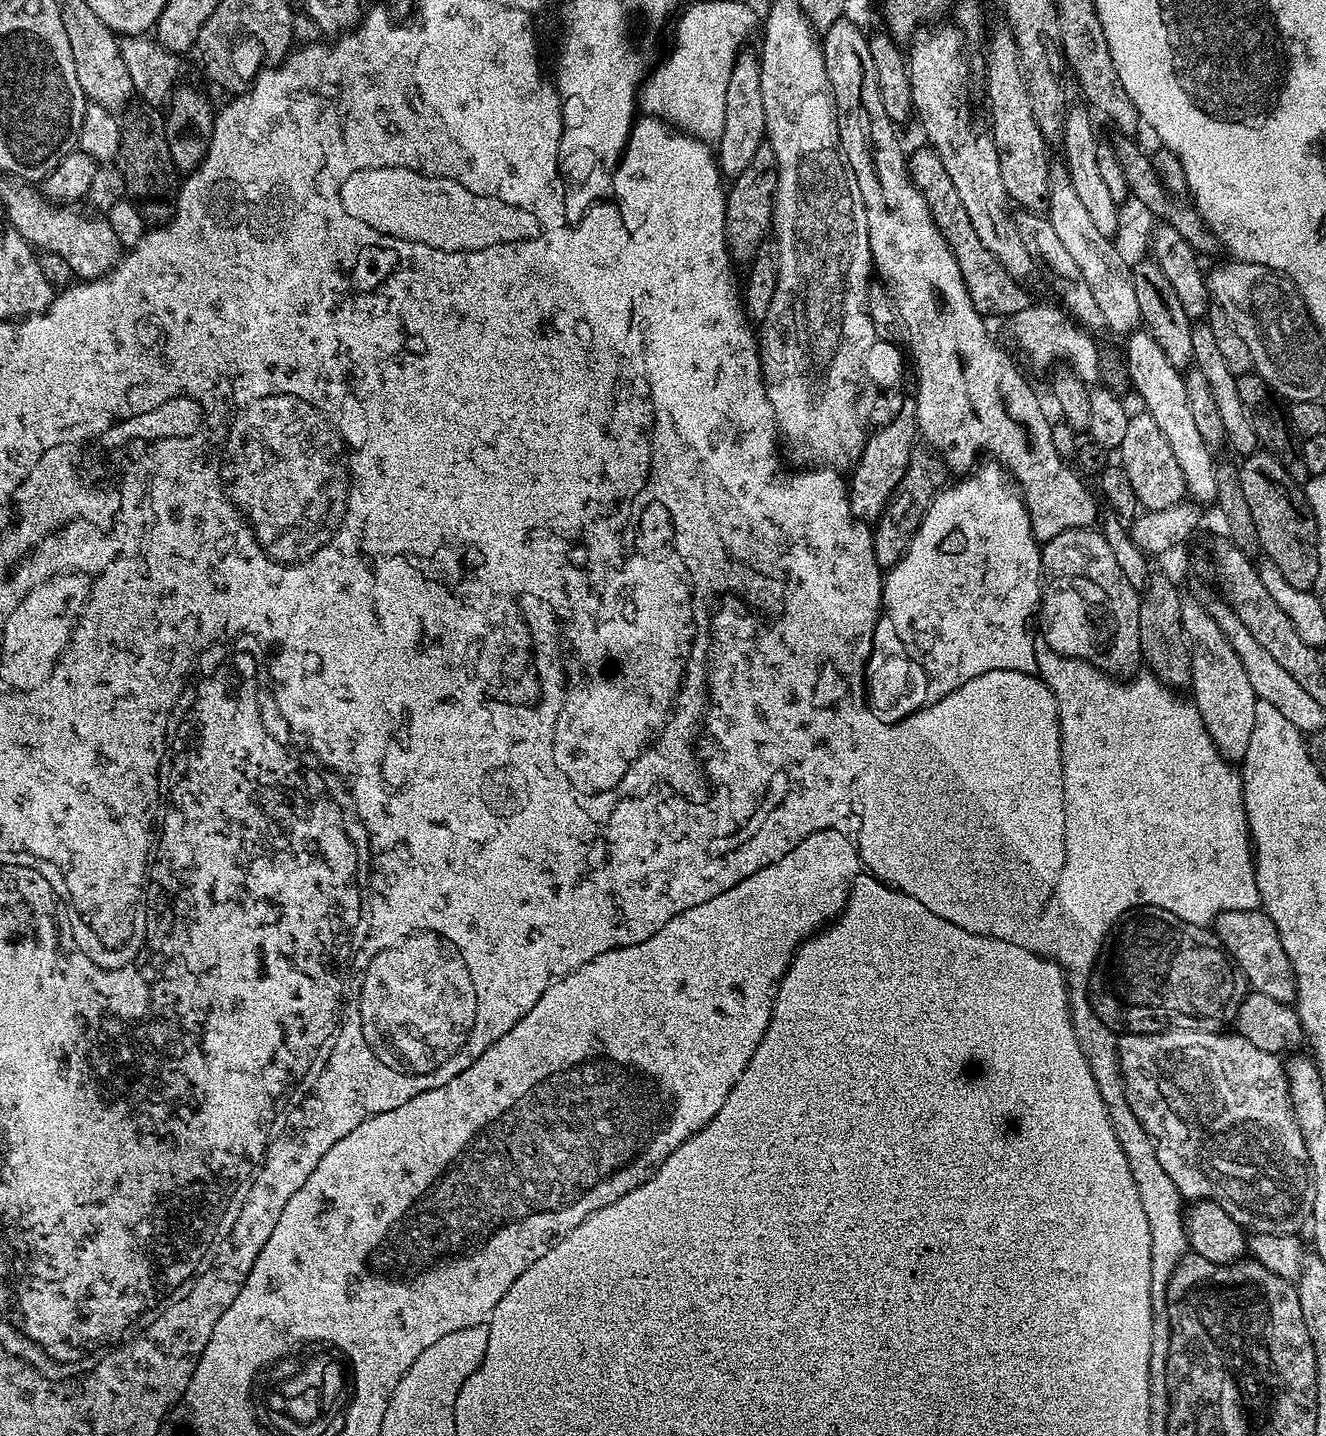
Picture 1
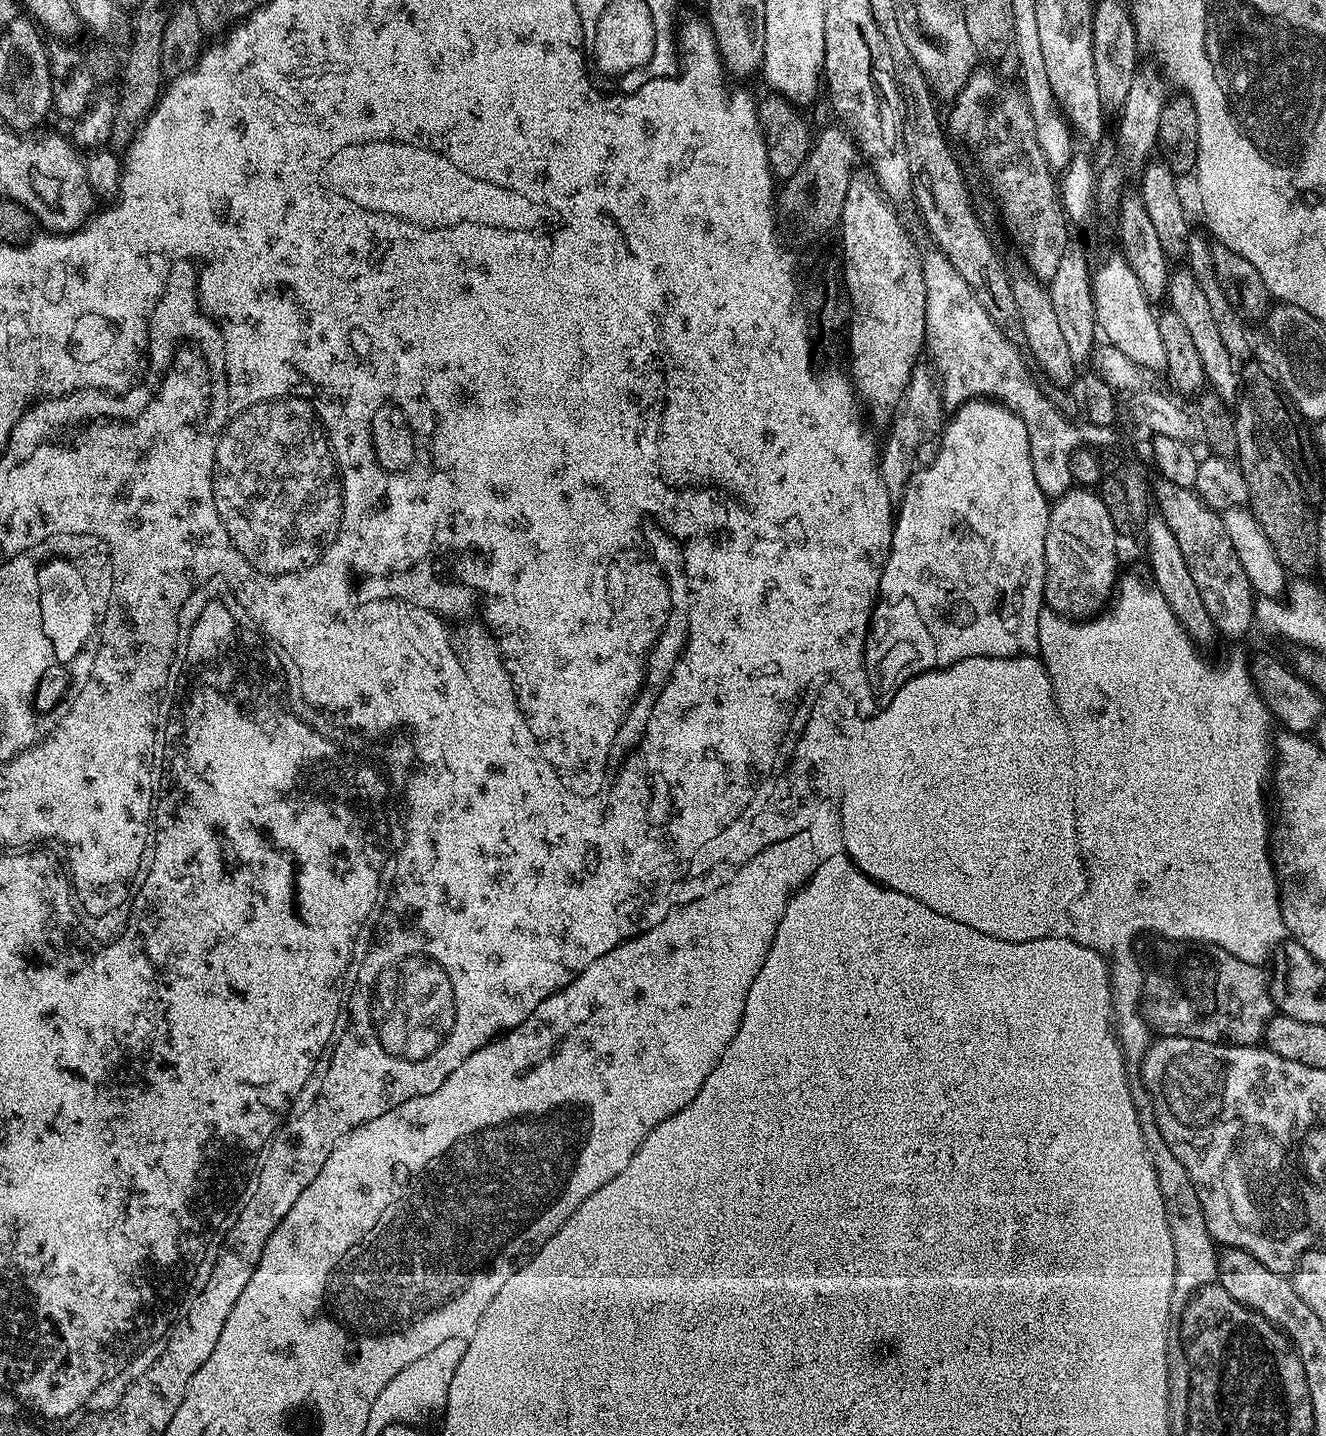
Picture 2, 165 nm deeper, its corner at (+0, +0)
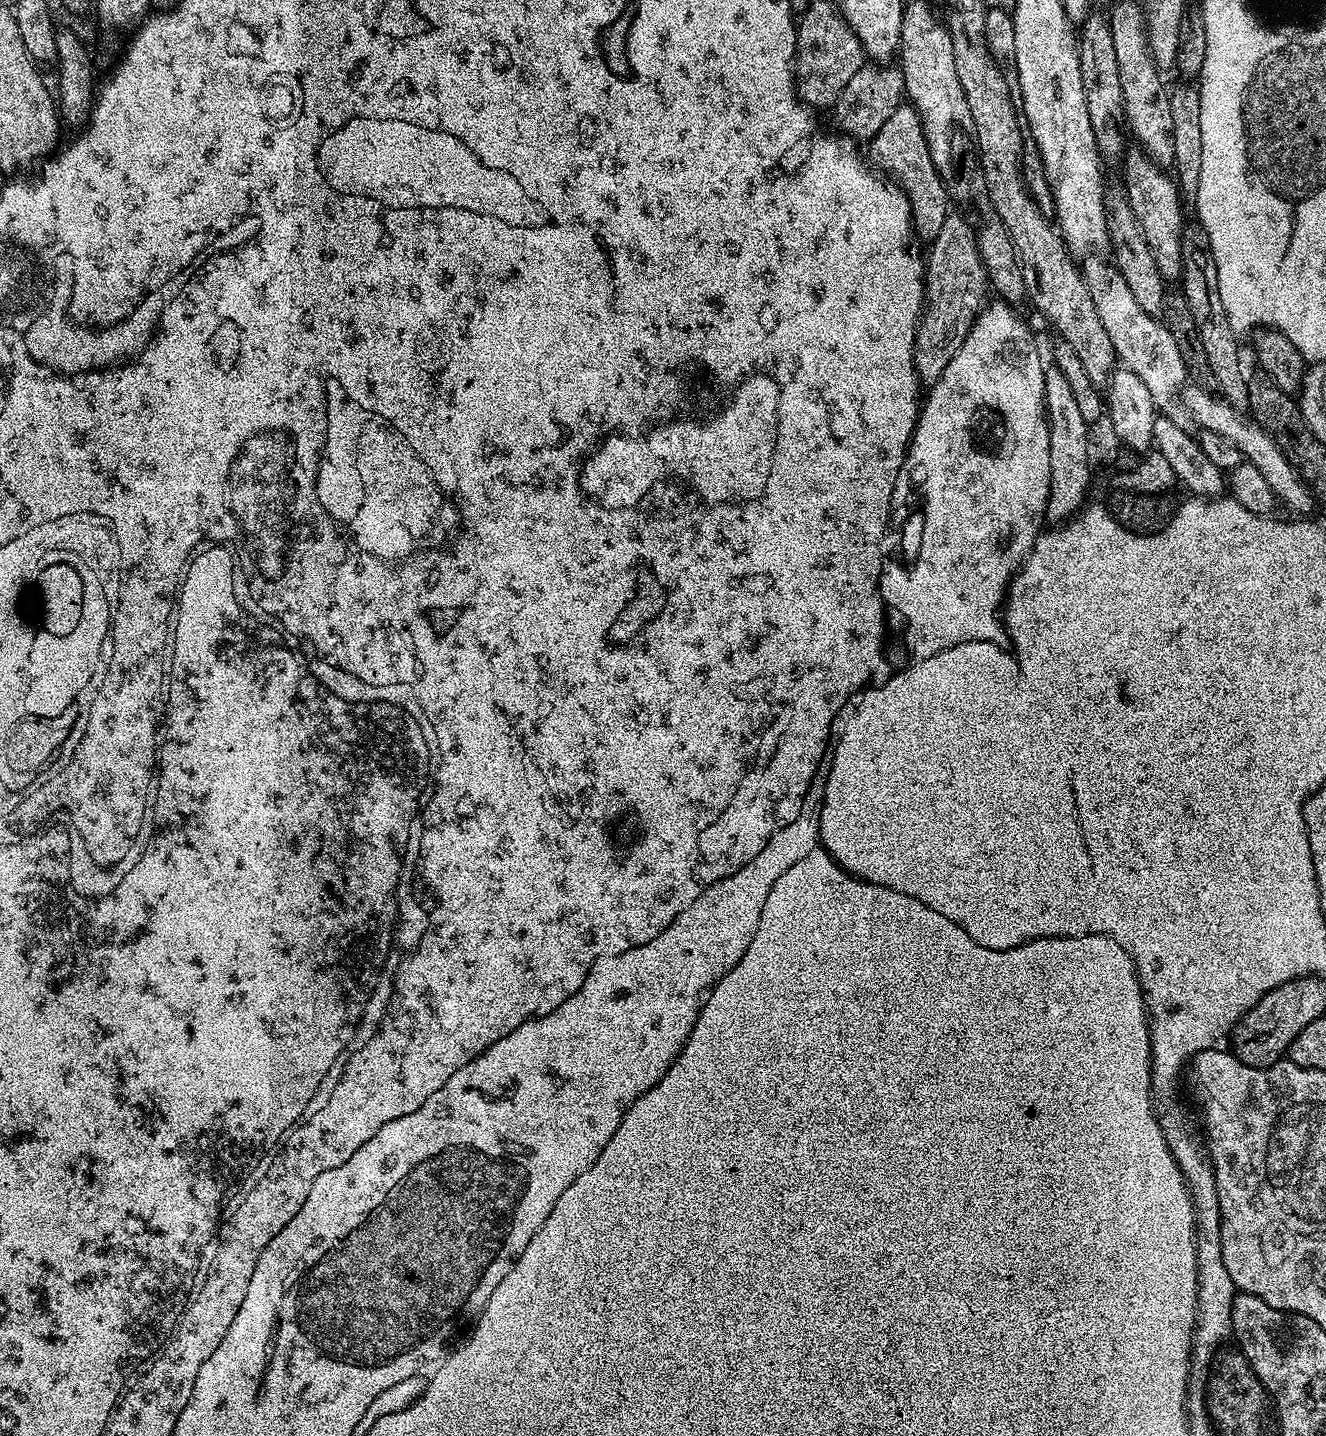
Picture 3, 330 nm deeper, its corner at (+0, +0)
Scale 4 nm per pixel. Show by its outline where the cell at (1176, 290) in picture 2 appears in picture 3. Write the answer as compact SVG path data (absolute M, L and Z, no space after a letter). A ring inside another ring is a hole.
M1132 146L1125 151L1122 161L1124 181L1122 187L1128 193L1130 210L1134 210L1134 218L1138 218L1138 226L1142 226L1142 235L1154 254L1154 262L1158 262L1158 270L1165 282L1179 281L1184 275L1182 266L1182 242L1184 241L1184 208L1180 205L1182 193L1177 181L1167 176L1165 169L1156 164L1139 146Z

